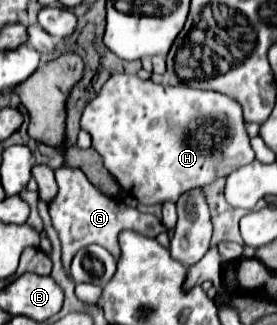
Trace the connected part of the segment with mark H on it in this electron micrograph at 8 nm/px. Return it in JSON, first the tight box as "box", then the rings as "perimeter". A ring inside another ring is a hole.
{"box":[80,74,254,204],"perimeter":[[[114,74],[100,94],[86,106],[80,124],[82,130],[90,132],[92,146],[104,158],[108,172],[116,178],[122,190],[134,196],[140,204],[176,202],[182,192],[206,188],[216,178],[224,178],[228,172],[254,160],[240,104],[230,96],[212,90],[162,86],[152,80],[140,80],[132,74]]]}

